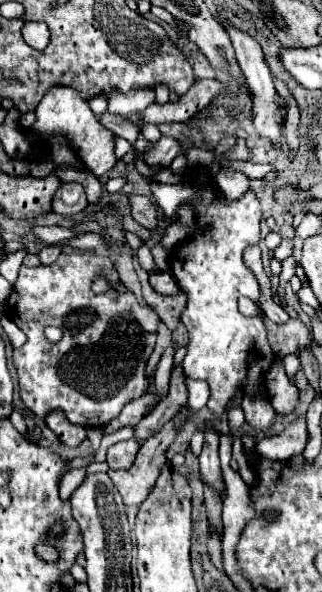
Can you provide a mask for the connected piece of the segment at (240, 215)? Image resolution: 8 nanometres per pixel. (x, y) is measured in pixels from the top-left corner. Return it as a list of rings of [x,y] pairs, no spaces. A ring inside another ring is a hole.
[[[201,164],[187,166],[185,176],[199,194],[199,202],[185,200],[185,204],[191,204],[195,210],[195,226],[193,232],[169,252],[171,274],[187,294],[187,306],[181,312],[181,322],[189,330],[183,368],[187,378],[205,380],[209,384],[211,396],[207,406],[215,414],[223,414],[237,390],[263,390],[263,376],[275,360],[267,342],[265,322],[261,318],[247,318],[237,310],[239,296],[259,302],[259,284],[255,274],[245,266],[243,252],[259,242],[261,206],[251,188],[239,200],[227,202],[215,190],[207,168]]]

